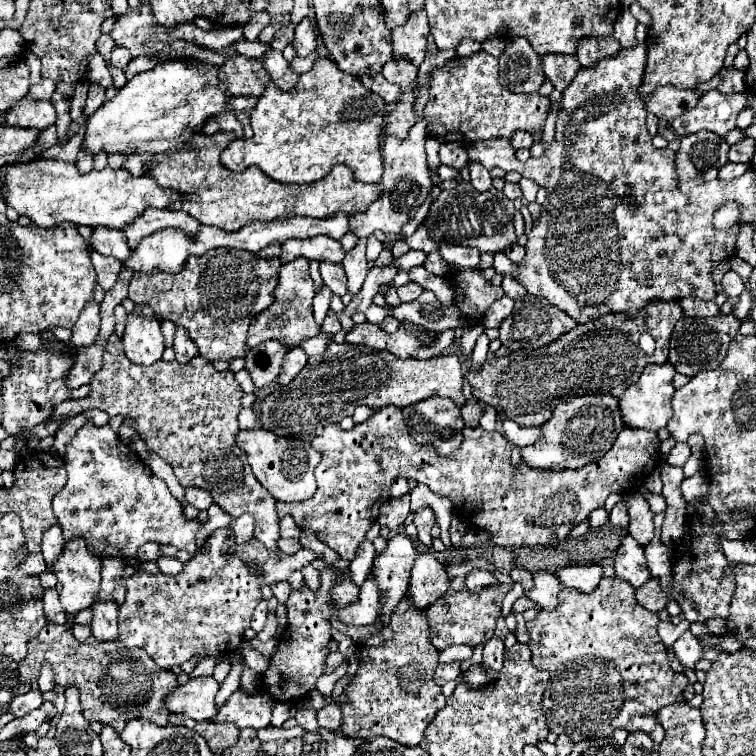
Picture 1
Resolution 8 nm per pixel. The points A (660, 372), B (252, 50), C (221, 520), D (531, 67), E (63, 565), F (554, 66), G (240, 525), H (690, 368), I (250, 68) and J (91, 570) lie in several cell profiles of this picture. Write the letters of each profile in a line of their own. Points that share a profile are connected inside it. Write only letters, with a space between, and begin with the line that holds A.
A
B
C
D
E J
F
G
H
I

